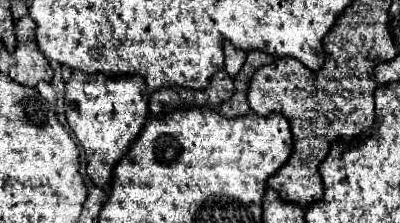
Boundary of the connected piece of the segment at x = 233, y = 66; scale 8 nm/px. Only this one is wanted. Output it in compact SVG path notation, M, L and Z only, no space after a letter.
M224 42L224 54L226 54L224 70L234 78L246 60L246 52L238 50L236 46L230 46L230 42Z

